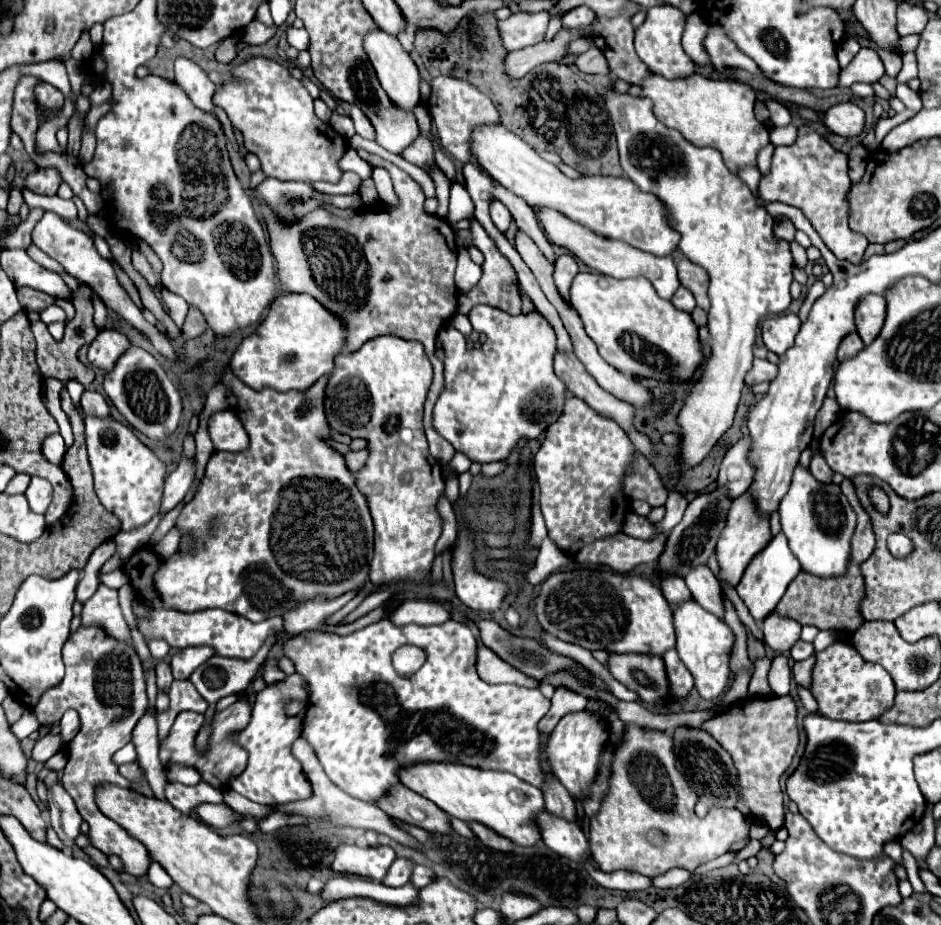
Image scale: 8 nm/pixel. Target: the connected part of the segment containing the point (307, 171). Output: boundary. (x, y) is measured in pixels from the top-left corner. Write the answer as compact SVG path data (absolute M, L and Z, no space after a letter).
M251 58L243 62L241 66L235 66L231 70L235 80L227 80L223 88L219 88L213 94L213 102L221 106L229 120L233 122L235 128L243 132L245 138L245 148L261 160L261 170L265 172L267 178L277 178L277 180L301 180L301 182L339 182L343 170L339 168L339 160L347 152L347 142L343 136L327 128L329 124L321 122L315 112L313 112L313 98L309 92L301 86L299 80L289 76L287 68L277 64L275 60L267 58Z

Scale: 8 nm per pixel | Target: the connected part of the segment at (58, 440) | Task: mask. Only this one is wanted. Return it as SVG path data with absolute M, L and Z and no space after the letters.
M61 434L47 436L47 440L43 442L43 456L53 464L61 464L61 460L65 456L65 442L63 442Z

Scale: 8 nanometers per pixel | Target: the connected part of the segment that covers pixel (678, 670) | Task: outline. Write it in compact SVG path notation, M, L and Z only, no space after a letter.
M669 650L665 656L665 666L669 672L669 684L671 684L671 696L675 700L681 700L689 694L689 690L693 688L693 676L689 676L689 670L681 664L679 656L675 650Z

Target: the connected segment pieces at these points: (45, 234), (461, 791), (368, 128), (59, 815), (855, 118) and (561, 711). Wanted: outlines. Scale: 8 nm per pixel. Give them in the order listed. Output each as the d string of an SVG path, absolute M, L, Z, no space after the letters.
M45 212L43 218L41 218L41 220L35 224L35 228L33 228L33 244L39 246L39 248L41 248L45 254L49 254L51 258L55 258L55 260L67 270L69 275L80 282L85 282L91 287L93 286L92 288L99 294L108 309L115 310L124 320L147 334L158 353L170 360L175 360L176 354L167 335L145 320L139 308L119 284L113 266L111 266L105 258L101 258L101 256L97 254L91 236L87 236L87 234L85 234L83 230L79 230L79 228L73 228L73 226L71 226L69 222L65 222L59 214L55 214L55 212Z
M417 764L403 768L399 778L407 788L435 802L449 816L463 822L479 822L497 834L507 836L517 846L533 846L541 840L535 818L543 808L543 792L513 774L479 770L463 764Z
M353 106L353 108L351 108L351 120L355 122L355 130L357 130L357 134L359 134L359 136L369 138L369 140L375 140L373 124L369 122L369 118L367 118L367 116L357 108L357 106Z
M55 784L49 792L49 812L51 812L51 826L57 832L59 840L63 842L65 850L75 848L75 838L79 836L79 826L83 822L81 814L75 808L73 798L65 792L61 784Z
M843 102L835 104L825 112L825 124L839 136L853 138L861 136L865 128L865 112L853 104L853 102Z
M559 686L555 688L555 694L551 698L551 710L547 712L547 716L539 722L539 730L543 736L547 736L555 724L567 714L567 712L577 712L577 710L583 710L587 706L587 698L565 688L565 686Z

